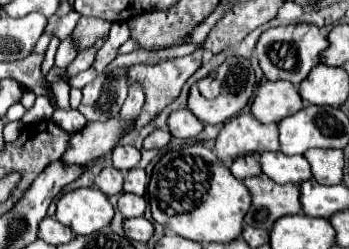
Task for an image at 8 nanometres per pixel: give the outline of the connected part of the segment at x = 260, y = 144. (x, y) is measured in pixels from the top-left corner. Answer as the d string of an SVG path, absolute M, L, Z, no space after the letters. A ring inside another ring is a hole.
M240 113L226 121L214 145L216 157L226 163L232 163L236 157L246 153L264 153L278 149L278 125L260 123L256 117L252 117L252 113Z

